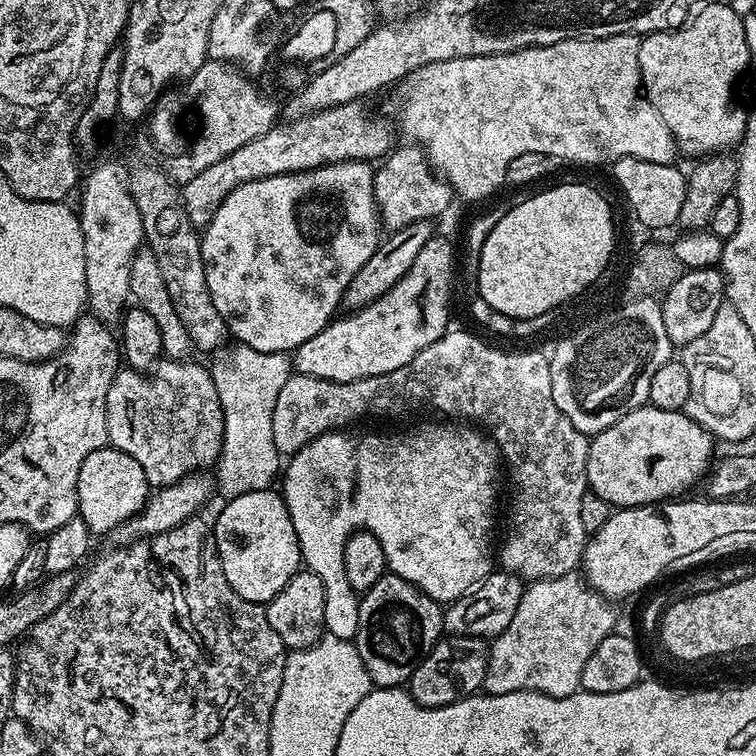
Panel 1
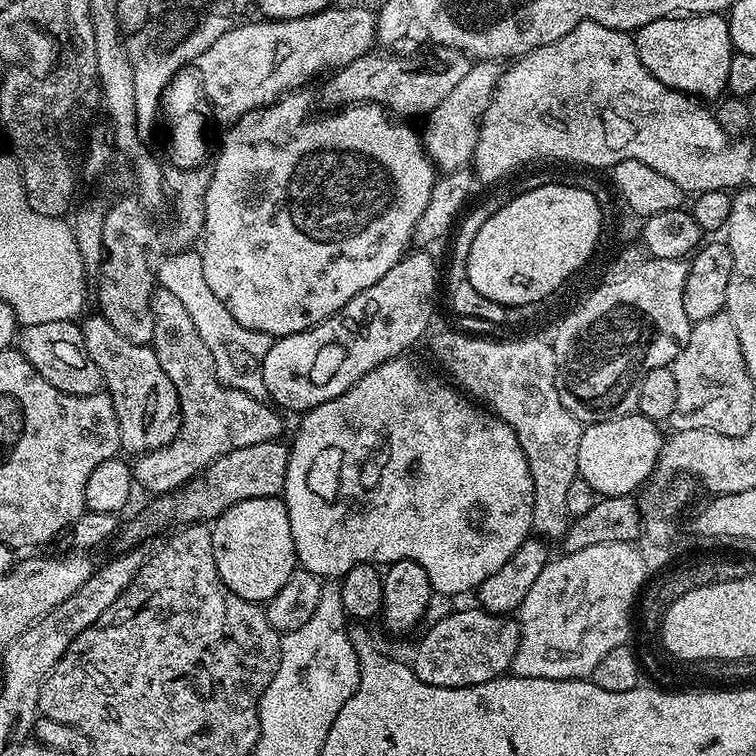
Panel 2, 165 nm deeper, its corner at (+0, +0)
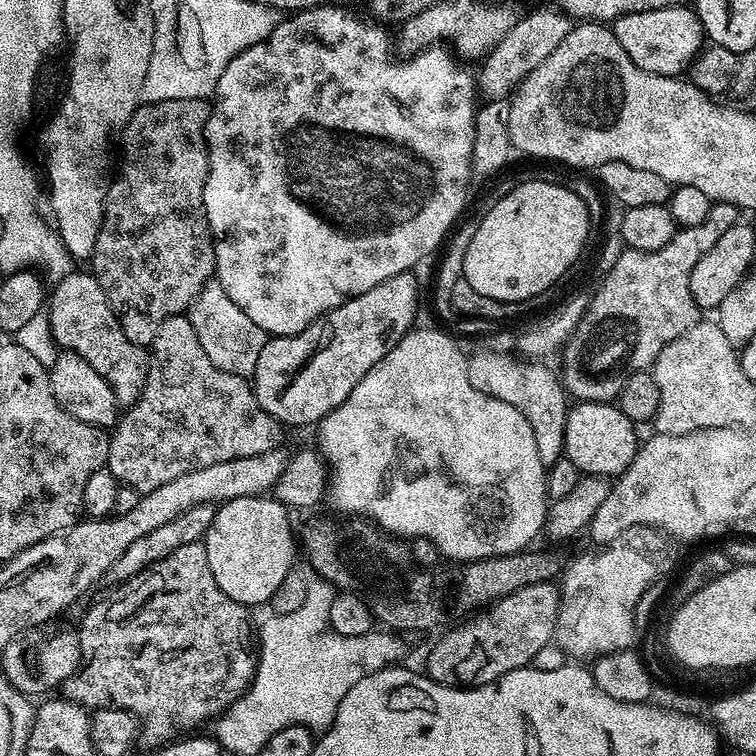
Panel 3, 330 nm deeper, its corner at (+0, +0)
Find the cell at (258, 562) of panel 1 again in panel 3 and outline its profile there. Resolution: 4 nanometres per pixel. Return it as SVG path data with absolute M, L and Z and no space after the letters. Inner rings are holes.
M265 494L263 496L251 496L250 498L234 498L233 500L226 500L219 505L214 514L214 522L210 522L210 530L203 538L203 544L206 546L206 559L210 561L210 574L214 574L214 582L218 582L218 586L222 590L222 594L226 594L230 598L234 598L234 602L245 606L253 606L252 604L267 605L272 599L274 590L278 590L278 586L282 582L282 578L286 578L288 572L293 571L294 564L292 559L295 558L296 552L298 556L298 544L292 541L292 520L289 509L280 505L271 495Z

